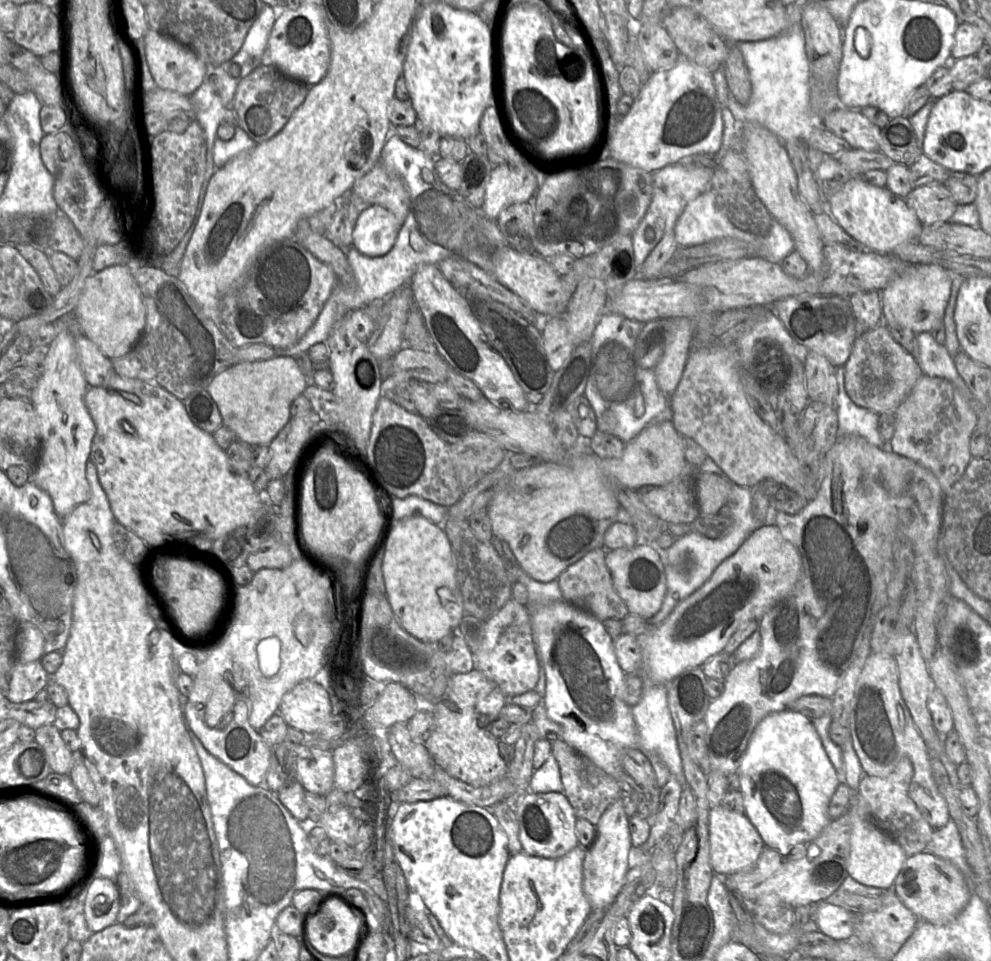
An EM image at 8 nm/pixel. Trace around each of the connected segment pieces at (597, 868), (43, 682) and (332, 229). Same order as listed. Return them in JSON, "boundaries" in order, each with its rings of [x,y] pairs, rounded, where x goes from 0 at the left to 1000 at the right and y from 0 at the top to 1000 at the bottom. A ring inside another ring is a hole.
{"boundaries":[[[[628,830],[619,835],[601,858],[601,872],[591,883],[588,896],[588,927],[597,948],[612,947],[622,935],[632,917],[635,887],[638,882],[633,849]]],[[[15,678],[15,692],[9,701],[9,717],[6,725],[13,732],[23,732],[34,728],[35,724],[46,716],[50,709],[50,702],[43,695],[41,688],[17,690]]],[[[355,199],[347,200],[338,209],[340,219],[326,242],[339,256],[350,259],[356,256],[356,238],[363,222],[373,212]]]]}

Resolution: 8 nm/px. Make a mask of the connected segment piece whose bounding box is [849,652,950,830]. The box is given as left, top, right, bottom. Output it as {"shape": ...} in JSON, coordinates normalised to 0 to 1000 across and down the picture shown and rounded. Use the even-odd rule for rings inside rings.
{"shape":[[[878,678],[863,715],[857,761],[872,805],[895,809],[910,789],[918,790],[921,807],[917,817],[917,828],[942,864],[957,856],[959,852],[957,839],[942,814],[936,780],[909,724],[902,683]]]}

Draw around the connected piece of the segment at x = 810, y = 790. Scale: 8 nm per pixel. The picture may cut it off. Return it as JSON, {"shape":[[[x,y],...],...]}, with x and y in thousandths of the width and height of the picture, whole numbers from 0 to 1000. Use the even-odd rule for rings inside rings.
{"shape":[[[794,738],[779,742],[763,755],[745,798],[745,806],[751,847],[765,865],[772,881],[785,886],[790,892],[804,879],[820,875],[839,854],[836,838],[848,816],[847,806],[835,787],[819,749],[807,741]]]}

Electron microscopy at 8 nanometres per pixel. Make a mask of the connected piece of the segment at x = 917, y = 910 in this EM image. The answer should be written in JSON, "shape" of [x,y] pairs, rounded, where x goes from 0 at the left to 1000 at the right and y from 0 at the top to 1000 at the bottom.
{"shape":[[[936,886],[914,893],[900,924],[928,958],[945,963],[953,963],[964,956],[980,934],[977,918],[968,903]]]}

